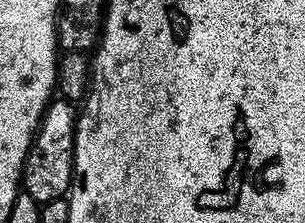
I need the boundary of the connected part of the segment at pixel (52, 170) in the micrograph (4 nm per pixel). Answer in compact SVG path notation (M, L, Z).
M53 99L49 101L40 120L40 126L36 129L36 137L32 140L32 146L26 155L22 189L30 195L30 199L34 199L41 206L47 201L65 196L72 188L77 116L78 109L73 102Z

